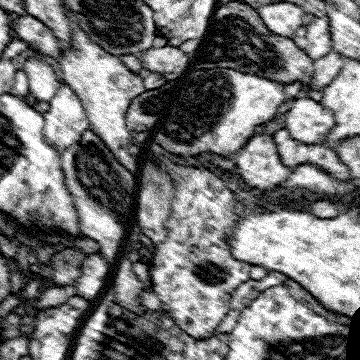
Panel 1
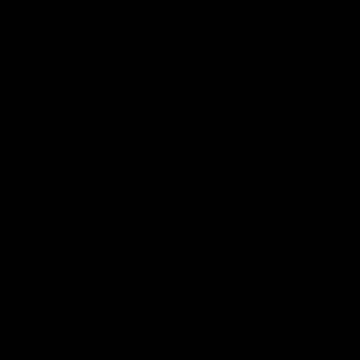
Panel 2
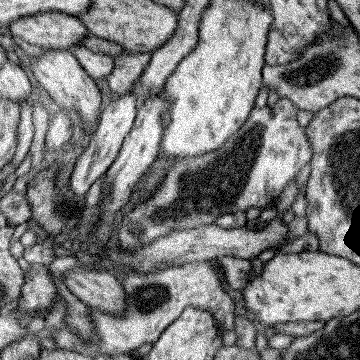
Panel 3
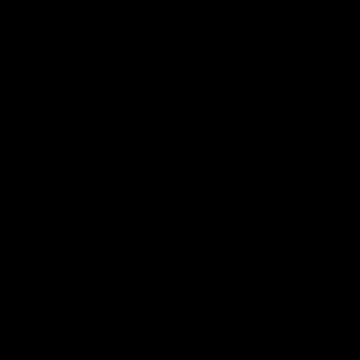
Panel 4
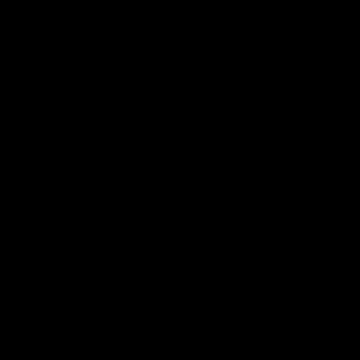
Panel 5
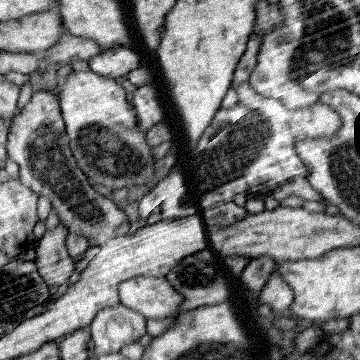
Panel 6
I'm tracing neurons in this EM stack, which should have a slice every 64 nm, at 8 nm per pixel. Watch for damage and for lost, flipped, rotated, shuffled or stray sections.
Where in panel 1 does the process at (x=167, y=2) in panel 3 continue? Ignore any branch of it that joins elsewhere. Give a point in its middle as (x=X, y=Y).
(x=353, y=151)

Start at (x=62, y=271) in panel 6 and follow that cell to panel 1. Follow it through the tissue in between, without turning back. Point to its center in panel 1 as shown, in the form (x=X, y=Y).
(x=172, y=63)

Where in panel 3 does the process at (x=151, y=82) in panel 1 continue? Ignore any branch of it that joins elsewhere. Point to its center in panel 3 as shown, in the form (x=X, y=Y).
(x=42, y=253)

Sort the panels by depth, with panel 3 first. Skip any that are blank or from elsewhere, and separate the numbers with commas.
3, 6, 1

